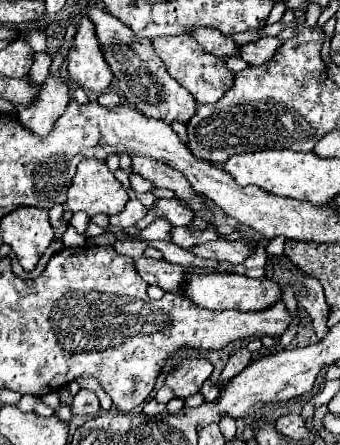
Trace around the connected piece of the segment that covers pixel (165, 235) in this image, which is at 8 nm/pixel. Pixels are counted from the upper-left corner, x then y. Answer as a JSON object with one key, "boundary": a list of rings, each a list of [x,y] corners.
{"boundary":[[[157,218],[153,224],[149,224],[147,228],[138,230],[136,235],[145,238],[145,240],[163,240],[163,242],[169,242],[169,228],[173,228],[167,220],[163,218]]]}

